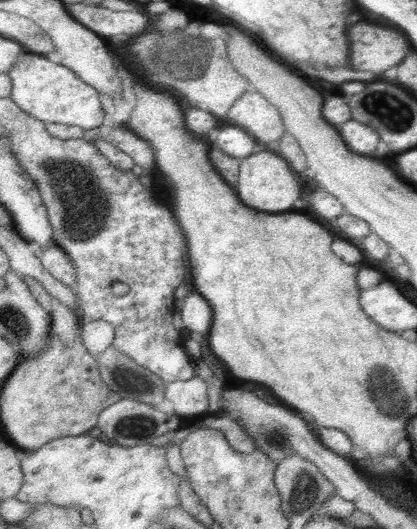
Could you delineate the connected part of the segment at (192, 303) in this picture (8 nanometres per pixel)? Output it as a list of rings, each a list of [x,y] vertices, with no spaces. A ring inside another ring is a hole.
[[[191,293],[183,299],[179,315],[181,315],[181,321],[183,321],[185,333],[199,333],[203,337],[209,335],[213,311],[211,311],[209,301],[205,301],[199,293]]]

